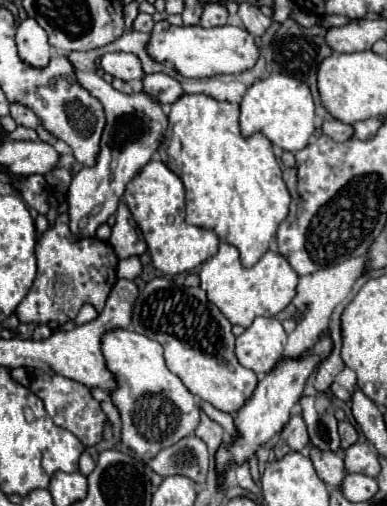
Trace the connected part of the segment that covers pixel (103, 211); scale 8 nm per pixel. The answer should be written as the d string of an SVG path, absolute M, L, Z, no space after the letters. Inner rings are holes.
M76 69L78 83L86 87L96 99L102 101L106 111L106 127L100 141L100 153L92 167L82 167L70 183L68 189L68 213L70 213L70 229L78 237L92 237L98 225L106 223L106 219L118 209L118 203L124 195L126 185L138 175L138 171L152 159L158 151L160 141L168 127L168 117L162 111L160 103L152 99L148 93L122 93L116 91L110 83L94 73L84 73ZM118 125L126 125L134 131L134 137L128 137Z

